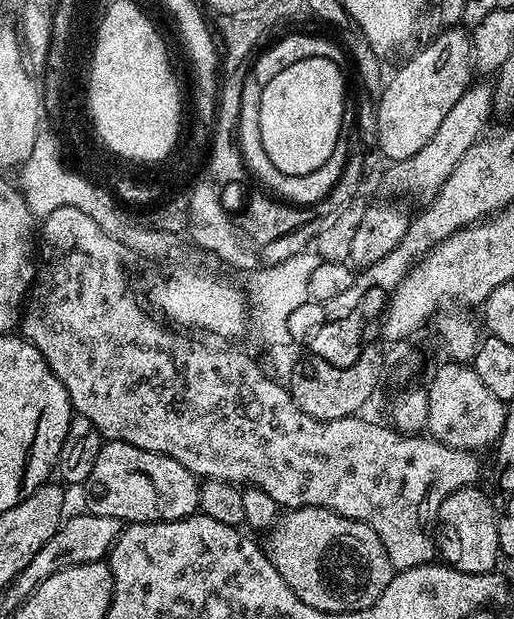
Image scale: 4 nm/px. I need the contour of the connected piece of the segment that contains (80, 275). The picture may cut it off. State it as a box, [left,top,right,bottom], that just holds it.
[19,206,481,569]

